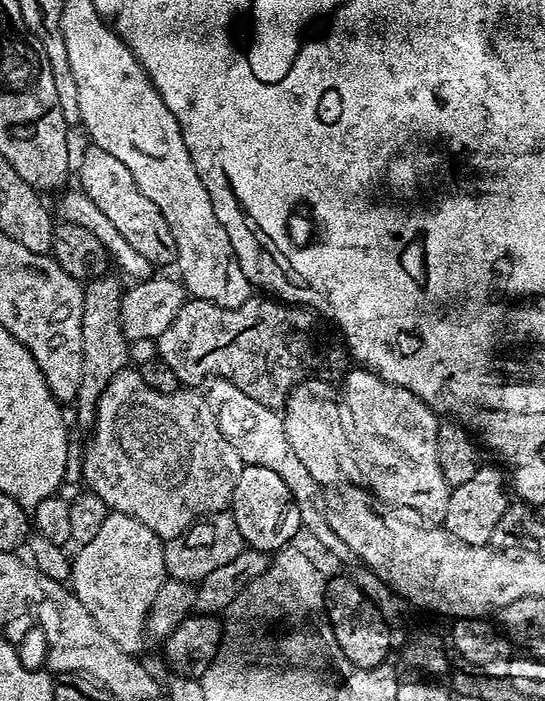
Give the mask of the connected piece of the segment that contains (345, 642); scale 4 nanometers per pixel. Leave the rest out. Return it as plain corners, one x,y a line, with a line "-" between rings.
351,575
336,576
333,580
331,577
325,583
322,608
325,608
323,611
326,613
328,625
332,627
336,644
344,651
344,657
347,663
352,663
353,669
373,668
389,659
393,629
377,610
374,601
356,585

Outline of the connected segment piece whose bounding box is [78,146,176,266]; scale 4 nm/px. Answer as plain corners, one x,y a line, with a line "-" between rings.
95,146
89,147
89,152
85,154
84,161
80,164
79,187
84,189
84,193
90,198
94,198
94,206
114,222
114,230
122,234
134,246
134,250
139,250
146,258
150,258
154,266
160,264
176,263
176,243
174,234
162,218
162,210
146,198
146,194
138,188
138,182
134,180
134,174
114,158
114,154
108,154
106,150

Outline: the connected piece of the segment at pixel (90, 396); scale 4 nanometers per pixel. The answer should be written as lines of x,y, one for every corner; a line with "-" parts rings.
105,274
92,278
84,284
84,314
82,316
82,386
74,401
76,420
84,427
91,429
96,422
96,407
102,398
102,390
122,369
129,367
129,340
124,337
120,325
120,299
125,289
120,288
119,275

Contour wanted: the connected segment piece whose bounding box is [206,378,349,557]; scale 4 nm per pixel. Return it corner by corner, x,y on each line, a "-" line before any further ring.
213,379
207,388
206,399
216,415
218,430
222,430
226,442
230,442
234,450
238,450
238,458
242,458
245,464
266,466
266,470
274,470
274,474
278,474
278,478
286,482
290,494
294,494
294,502
298,502
303,531
309,532
330,555
347,557
349,550
346,542
342,542
342,538
338,538
338,534
334,534
334,530
330,528
330,522
326,522
321,485
310,478
298,454
290,450
290,438
286,438
283,415
275,408
262,406
262,402
254,402
250,394
243,392
230,380

